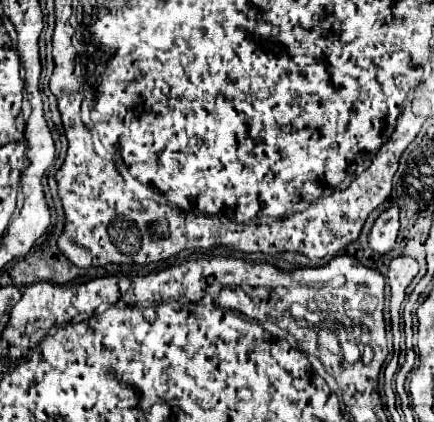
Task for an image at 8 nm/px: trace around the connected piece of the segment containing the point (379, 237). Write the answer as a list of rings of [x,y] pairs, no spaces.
[[[391,205],[377,217],[375,225],[371,227],[371,233],[369,233],[371,249],[379,251],[381,255],[391,251],[397,239],[397,231],[399,231],[399,207]]]

